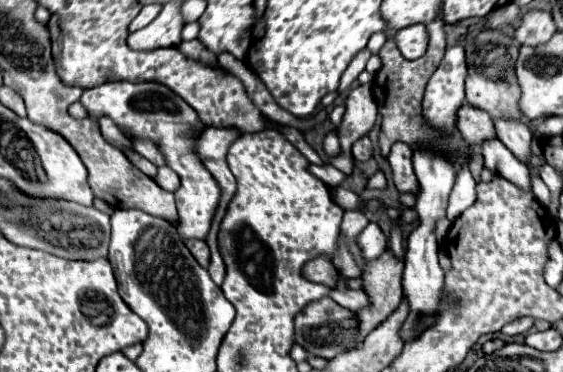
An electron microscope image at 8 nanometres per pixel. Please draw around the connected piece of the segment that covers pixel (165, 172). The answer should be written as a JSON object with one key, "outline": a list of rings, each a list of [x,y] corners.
{"outline":[[[160,167],[158,169],[158,175],[154,177],[154,181],[166,189],[166,191],[176,191],[178,189],[178,175],[172,171],[172,169],[166,169],[166,167]]]}

